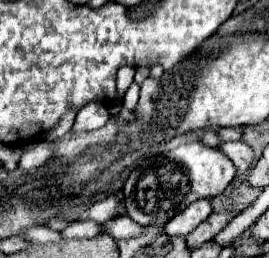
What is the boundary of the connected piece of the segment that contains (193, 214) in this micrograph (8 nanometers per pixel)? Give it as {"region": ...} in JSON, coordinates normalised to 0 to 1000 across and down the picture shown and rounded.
{"region":[[[729,779],[714,787],[699,810],[684,810],[684,826],[662,826],[654,841],[639,841],[639,857],[625,857],[625,872],[610,872],[617,911],[647,919],[647,911],[677,911],[691,919],[699,903],[714,903],[758,849],[773,849],[773,833],[788,826],[781,779]]]}

